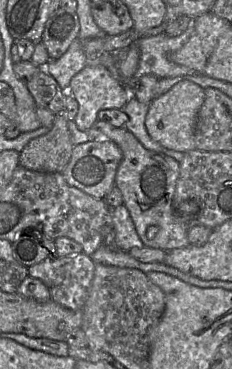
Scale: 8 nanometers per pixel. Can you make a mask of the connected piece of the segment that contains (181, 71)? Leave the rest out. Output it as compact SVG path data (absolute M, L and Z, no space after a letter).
M192 22L185 32L176 37L161 33L138 39L136 44L140 50L140 58L133 82L144 75L154 75L161 79L196 74L192 69L170 59L170 55L181 49L193 34Z

